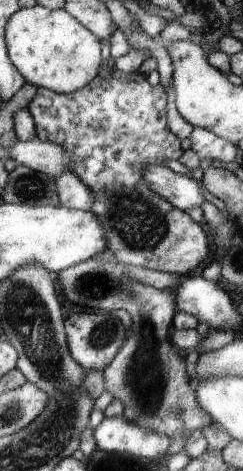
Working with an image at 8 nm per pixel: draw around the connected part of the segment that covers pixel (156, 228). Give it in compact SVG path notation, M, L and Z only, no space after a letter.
M113 68L110 77L96 77L79 92L58 94L38 88L27 109L34 119L37 138L64 147L72 159L70 171L92 189L96 201L90 213L96 214L100 225L104 225L108 239L107 253L113 255L117 262L182 276L206 261L210 255L210 241L202 224L194 223L186 211L176 209L155 193L142 175L148 165L166 167L164 163L168 159L178 160L182 155L180 139L166 127L166 91L162 85L150 85L139 71L123 73Z

